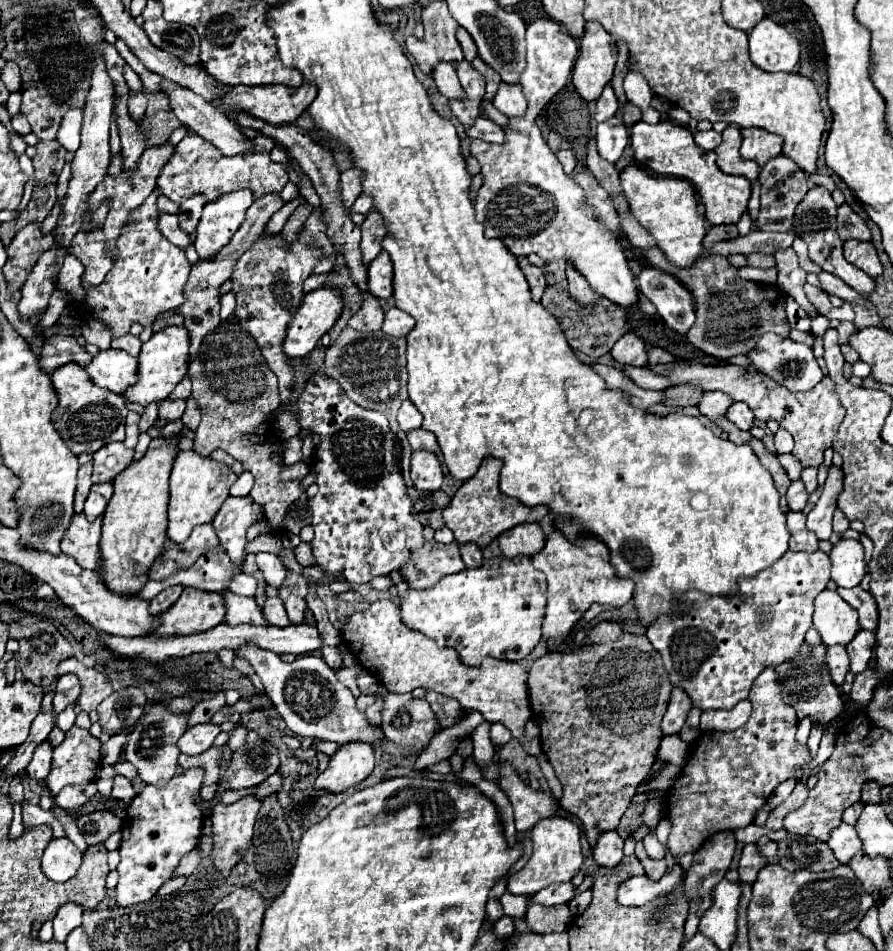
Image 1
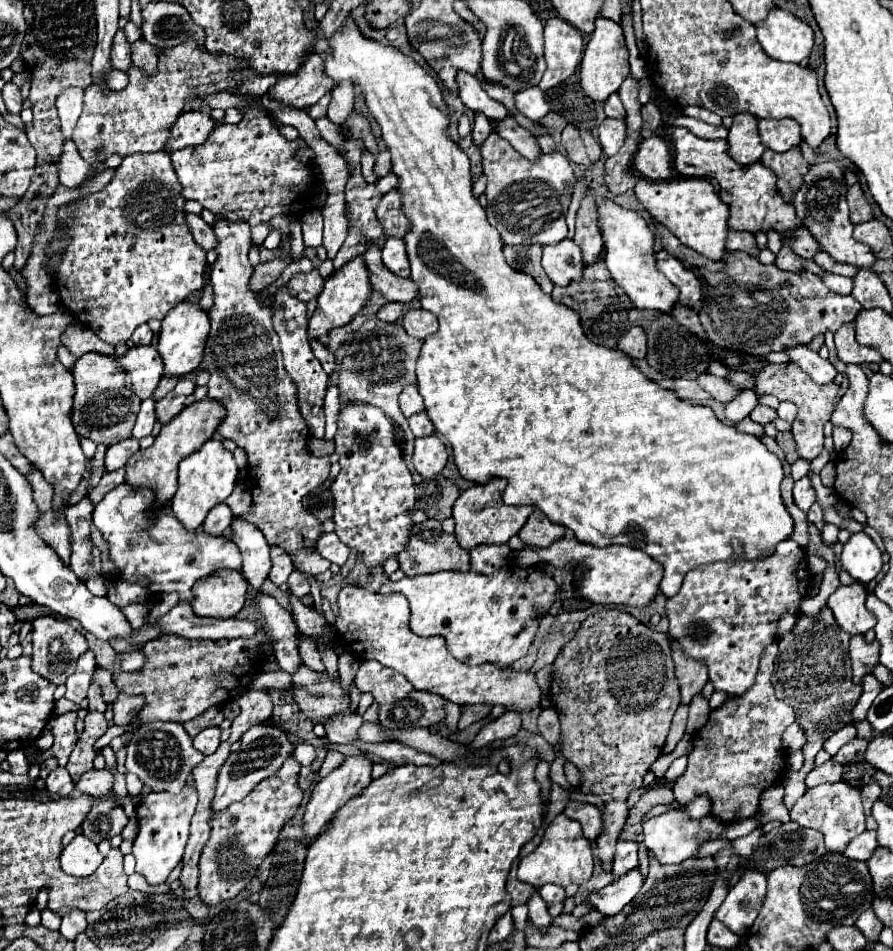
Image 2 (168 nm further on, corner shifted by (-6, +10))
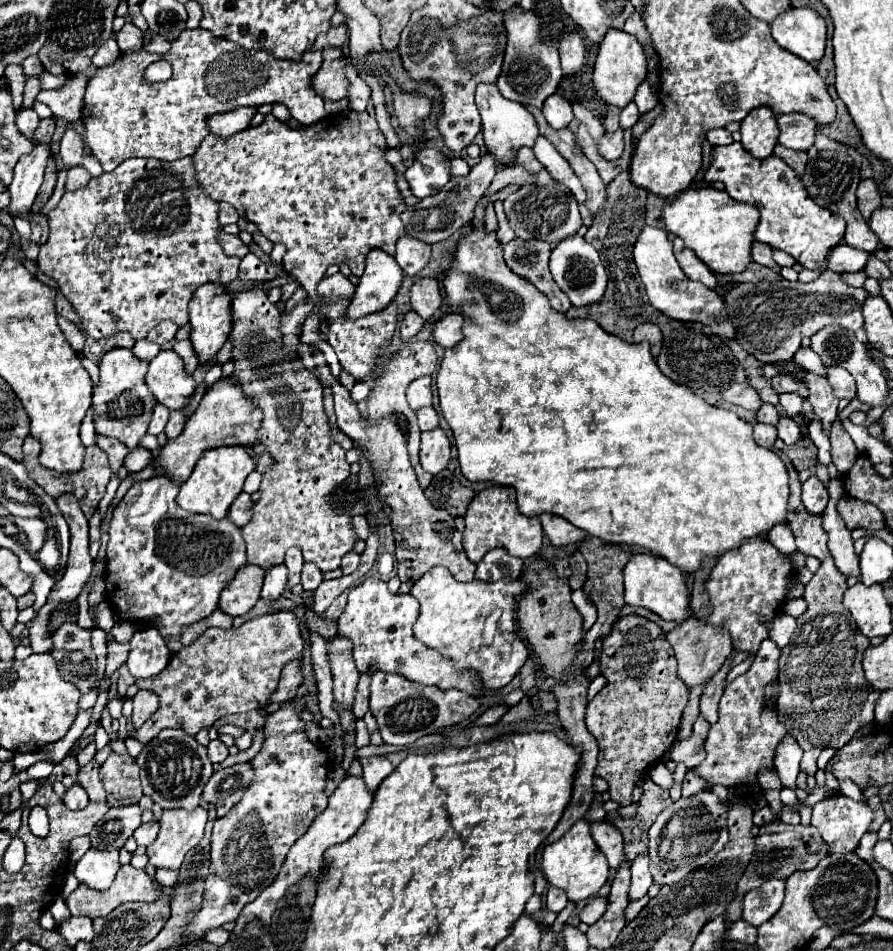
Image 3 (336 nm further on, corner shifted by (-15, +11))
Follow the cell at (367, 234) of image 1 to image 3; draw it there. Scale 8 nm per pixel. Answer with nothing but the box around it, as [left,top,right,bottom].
[401,153,497,243]

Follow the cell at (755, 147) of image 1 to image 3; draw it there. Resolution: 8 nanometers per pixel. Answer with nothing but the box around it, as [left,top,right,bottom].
[777,113,817,151]

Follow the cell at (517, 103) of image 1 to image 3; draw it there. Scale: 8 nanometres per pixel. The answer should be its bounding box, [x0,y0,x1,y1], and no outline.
[543,95,573,129]

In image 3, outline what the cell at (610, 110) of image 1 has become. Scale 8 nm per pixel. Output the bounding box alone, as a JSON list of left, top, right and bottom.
[621,103,639,129]

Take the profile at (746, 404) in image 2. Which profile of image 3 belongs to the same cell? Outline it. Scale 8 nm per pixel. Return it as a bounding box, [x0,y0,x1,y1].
[757,403,779,425]

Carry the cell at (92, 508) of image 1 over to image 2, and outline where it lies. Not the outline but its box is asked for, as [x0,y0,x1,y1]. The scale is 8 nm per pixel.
[94,484,242,602]

